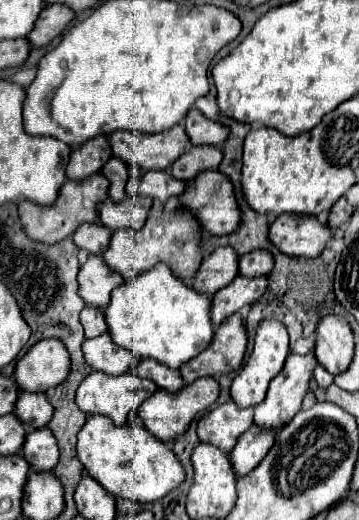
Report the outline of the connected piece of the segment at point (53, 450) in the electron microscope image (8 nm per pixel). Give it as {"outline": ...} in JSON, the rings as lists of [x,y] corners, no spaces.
{"outline":[[[49,428],[31,430],[25,436],[25,448],[21,448],[21,454],[35,472],[49,472],[59,460],[57,440]]]}

